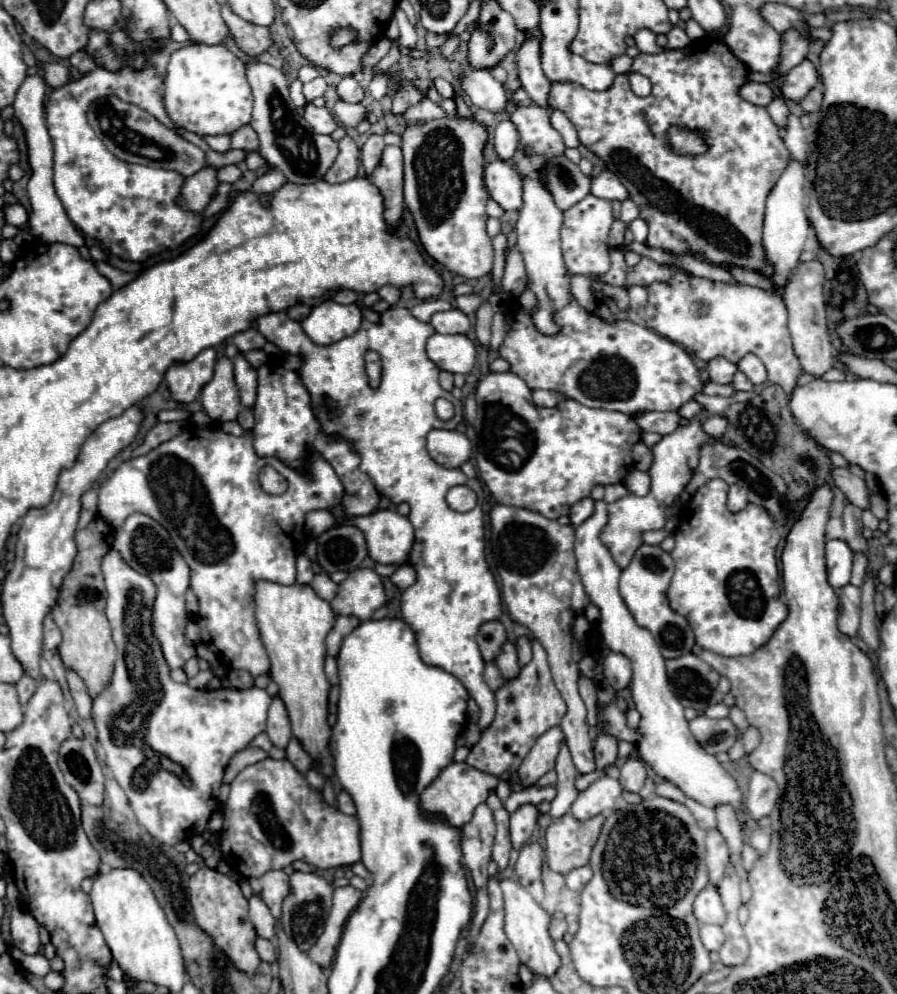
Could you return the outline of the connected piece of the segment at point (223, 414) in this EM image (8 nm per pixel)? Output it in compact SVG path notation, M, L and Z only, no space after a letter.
M221 357L215 365L213 379L201 391L201 403L213 421L235 421L243 409L239 403L239 389L233 377L233 361Z

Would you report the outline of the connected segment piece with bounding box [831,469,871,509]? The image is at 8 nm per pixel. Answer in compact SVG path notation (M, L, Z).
M833 469L833 481L835 485L847 495L847 499L857 505L859 509L869 509L871 503L869 503L869 491L867 491L867 485L861 477L853 475L851 471L847 469Z

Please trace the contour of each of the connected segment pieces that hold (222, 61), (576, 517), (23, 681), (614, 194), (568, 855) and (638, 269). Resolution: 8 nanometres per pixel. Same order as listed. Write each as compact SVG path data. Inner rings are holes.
M191 45L175 51L165 77L165 107L169 117L187 131L205 135L231 135L251 121L253 95L243 61L225 45Z
M587 497L587 499L581 499L579 503L575 503L569 511L569 519L571 519L571 525L573 527L579 527L579 523L583 523L593 511L593 499Z
M23 675L17 683L15 683L15 687L17 687L17 695L19 695L19 701L21 701L21 705L25 705L27 701L29 701L29 697L35 693L35 687L37 687L37 681L33 681L33 679L27 679L27 675Z
M601 171L597 177L591 179L591 193L609 201L623 201L627 197L627 189L611 171Z
M567 813L551 823L545 833L545 857L549 869L565 875L575 867L587 865L603 821L605 815L597 815L587 823L579 823L571 813Z
M643 257L633 269L627 273L627 287L641 285L647 287L655 281L667 281L671 277L671 269L667 265L659 265L647 257Z

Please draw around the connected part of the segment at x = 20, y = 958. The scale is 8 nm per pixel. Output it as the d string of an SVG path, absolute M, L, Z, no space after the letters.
M13 949L13 959L15 959L25 971L29 971L29 973L33 973L33 975L45 975L45 973L49 971L49 959L45 959L43 955L35 955L35 957L31 957L33 961L27 961L21 951Z

